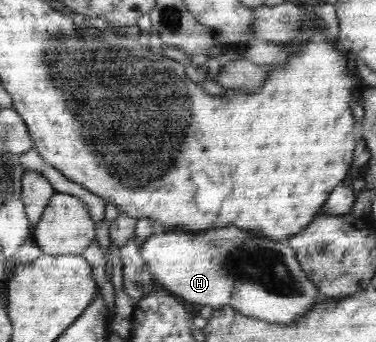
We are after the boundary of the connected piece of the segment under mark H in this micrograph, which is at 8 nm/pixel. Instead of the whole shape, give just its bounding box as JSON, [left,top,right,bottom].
[138,227,318,324]

